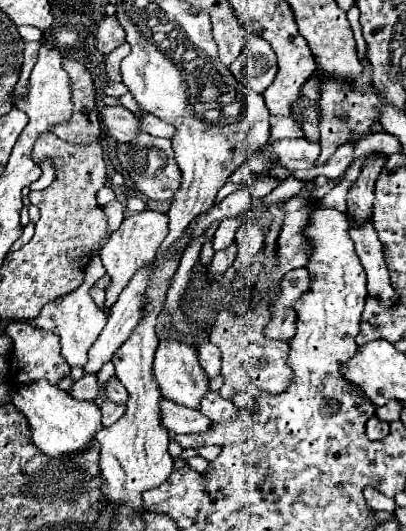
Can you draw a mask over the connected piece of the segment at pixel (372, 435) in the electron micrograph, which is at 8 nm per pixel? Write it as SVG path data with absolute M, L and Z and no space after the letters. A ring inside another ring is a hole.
M371 417L371 419L367 421L367 437L369 437L369 439L379 441L379 439L383 439L383 437L387 437L387 435L389 435L389 423L379 421L377 417Z

